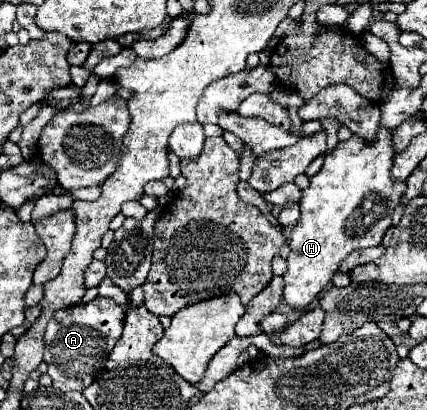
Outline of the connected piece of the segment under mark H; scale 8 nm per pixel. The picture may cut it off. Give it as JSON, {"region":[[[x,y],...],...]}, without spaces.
{"region":[[[379,127],[379,135],[373,143],[353,135],[347,141],[339,141],[337,147],[329,153],[325,153],[325,163],[319,173],[311,177],[311,183],[307,189],[303,189],[301,195],[301,217],[297,225],[291,231],[289,237],[289,259],[287,259],[287,275],[283,277],[285,281],[285,291],[283,299],[295,307],[295,309],[305,309],[333,279],[339,263],[355,249],[365,249],[365,247],[375,247],[381,243],[385,231],[391,227],[391,215],[393,209],[399,205],[407,185],[405,181],[397,181],[391,177],[391,167],[393,167],[393,143],[391,143],[393,129]]]}

